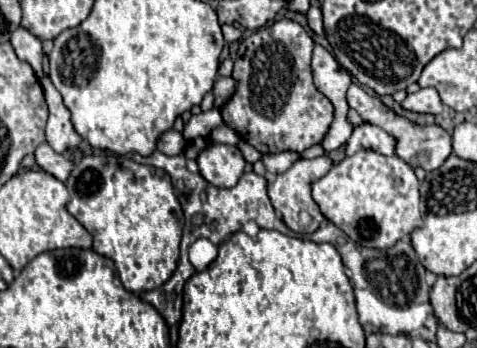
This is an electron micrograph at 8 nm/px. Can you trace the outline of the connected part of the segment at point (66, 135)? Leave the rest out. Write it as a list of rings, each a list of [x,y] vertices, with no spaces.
[[[41,76],[41,84],[45,90],[45,100],[49,104],[49,120],[47,120],[47,130],[45,130],[47,142],[55,152],[63,154],[67,148],[79,146],[81,138],[75,132],[71,124],[71,114],[61,102],[61,94],[55,90],[49,76]]]

